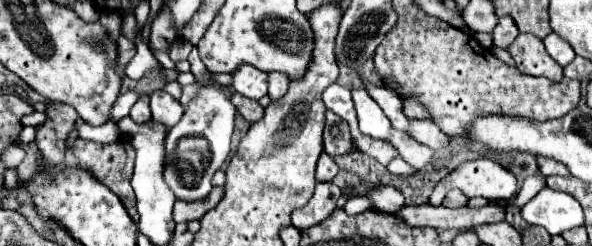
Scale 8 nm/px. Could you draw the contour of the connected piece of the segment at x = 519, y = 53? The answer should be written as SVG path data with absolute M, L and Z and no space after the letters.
M518 34L518 38L508 48L512 58L516 60L516 68L522 74L530 76L544 76L552 82L562 82L562 66L558 66L550 54L546 52L540 38L532 34Z

